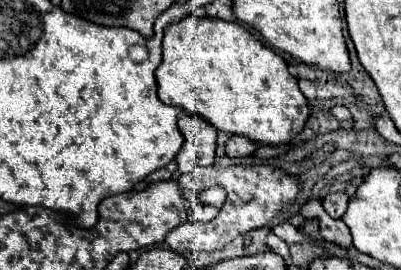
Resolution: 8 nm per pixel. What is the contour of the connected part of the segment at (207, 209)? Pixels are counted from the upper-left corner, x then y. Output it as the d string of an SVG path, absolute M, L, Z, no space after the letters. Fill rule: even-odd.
M195 201L189 211L189 221L211 221L211 219L215 219L217 213L219 213L219 209L205 205L201 201Z

